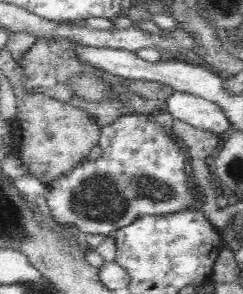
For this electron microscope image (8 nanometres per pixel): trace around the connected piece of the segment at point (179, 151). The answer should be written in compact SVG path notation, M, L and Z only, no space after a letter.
M133 110L131 114L121 115L115 122L102 128L99 145L102 154L97 159L83 161L69 174L58 177L49 184L51 195L47 197L47 201L52 209L52 216L59 223L77 225L83 234L107 236L107 233L129 225L141 215L165 215L186 208L197 209L200 199L197 190L187 185L183 148L177 144L173 133L166 132L163 125L152 121L148 114Z

